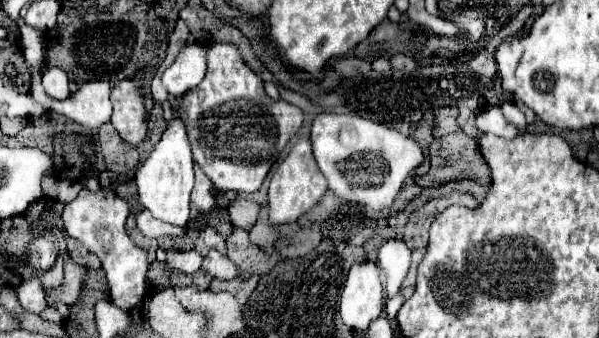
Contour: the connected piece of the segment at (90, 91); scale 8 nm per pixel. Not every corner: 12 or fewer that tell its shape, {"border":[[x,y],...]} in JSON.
{"border":[[32,74],[31,95],[86,129],[112,117],[110,83],[84,83],[64,101],[48,99]]}

